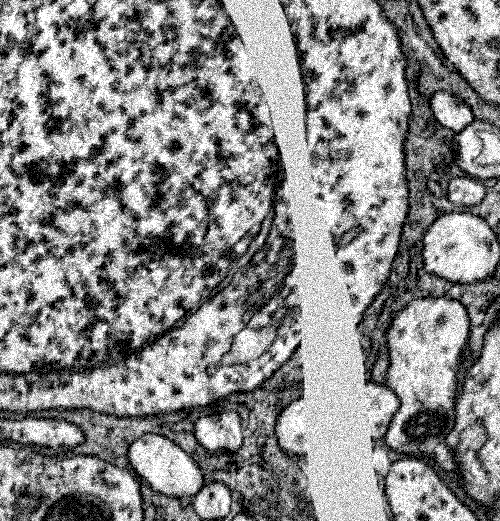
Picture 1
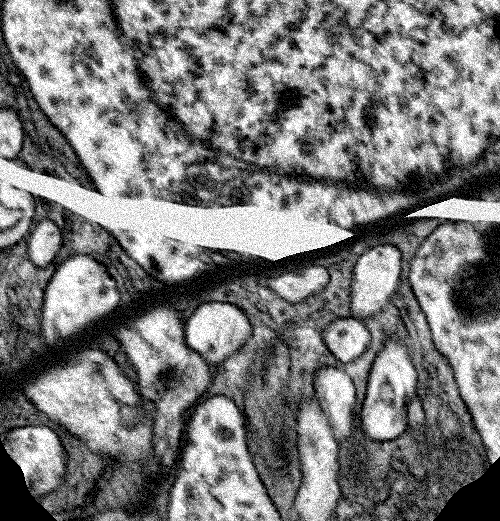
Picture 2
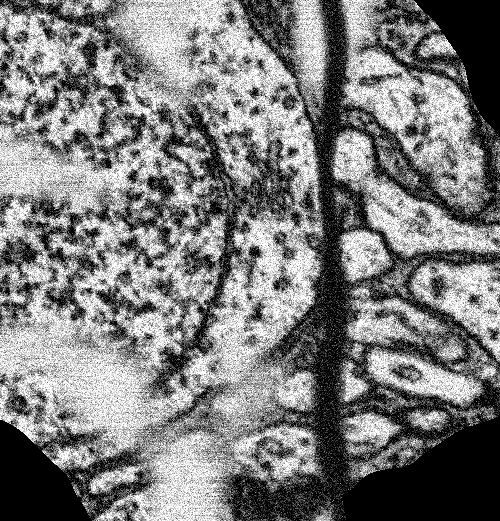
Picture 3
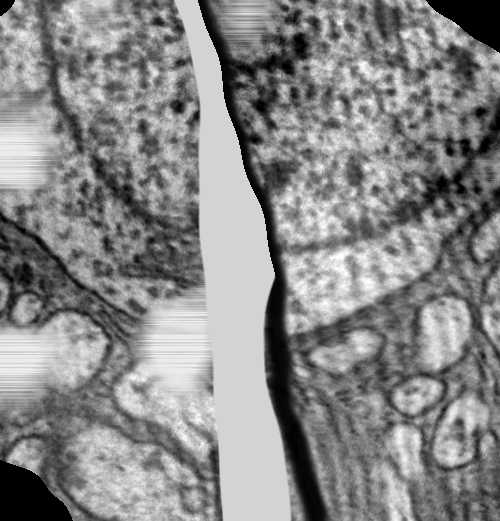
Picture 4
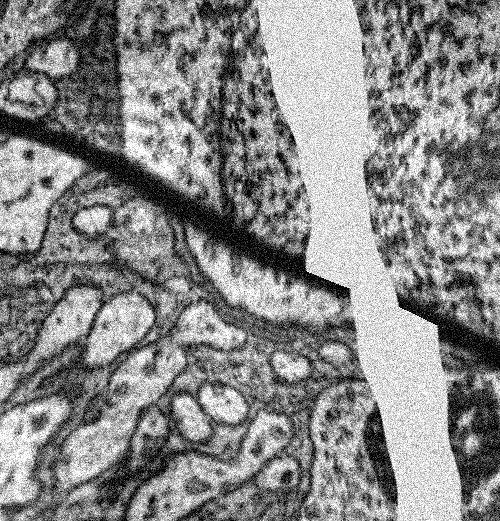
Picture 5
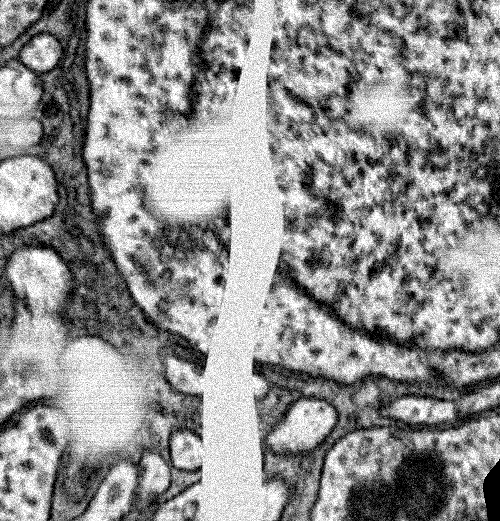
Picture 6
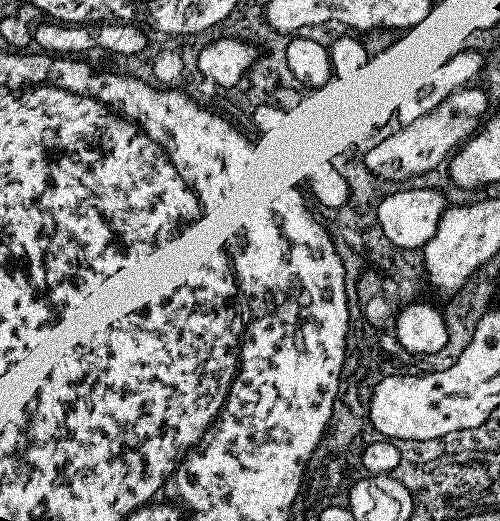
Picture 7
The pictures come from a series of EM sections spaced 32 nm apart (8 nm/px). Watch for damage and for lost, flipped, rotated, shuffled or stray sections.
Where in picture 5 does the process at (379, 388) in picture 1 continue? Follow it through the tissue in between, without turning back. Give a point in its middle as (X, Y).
(127, 319)

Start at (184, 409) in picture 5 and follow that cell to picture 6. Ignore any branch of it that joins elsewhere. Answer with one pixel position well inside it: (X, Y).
(154, 476)

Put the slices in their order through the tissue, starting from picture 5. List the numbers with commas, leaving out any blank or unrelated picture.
5, 7, 3, 6, 2, 4, 1

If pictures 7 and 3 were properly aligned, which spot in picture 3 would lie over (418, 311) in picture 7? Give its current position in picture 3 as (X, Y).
(348, 172)

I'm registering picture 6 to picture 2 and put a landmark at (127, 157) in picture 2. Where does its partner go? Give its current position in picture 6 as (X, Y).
(132, 141)

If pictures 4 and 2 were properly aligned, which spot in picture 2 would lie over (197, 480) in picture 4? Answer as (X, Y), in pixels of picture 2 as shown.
(137, 398)

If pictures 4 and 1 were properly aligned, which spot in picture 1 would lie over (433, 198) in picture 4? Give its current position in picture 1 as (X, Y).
(55, 370)

